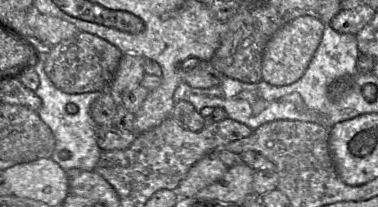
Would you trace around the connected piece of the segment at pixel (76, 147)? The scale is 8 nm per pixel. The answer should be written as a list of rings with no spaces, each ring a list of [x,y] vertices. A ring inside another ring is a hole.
[[[44,55],[36,64],[36,73],[39,76],[39,86],[34,93],[41,99],[42,105],[37,111],[41,120],[50,128],[55,138],[55,149],[51,159],[65,172],[70,169],[93,171],[101,156],[95,131],[97,124],[90,115],[91,104],[102,95],[103,92],[89,92],[82,94],[67,94],[56,88],[44,71]],[[60,151],[69,152],[69,157],[63,160],[59,157]]]

